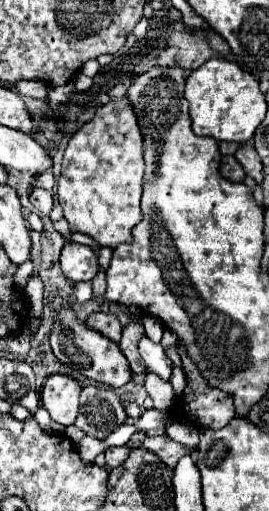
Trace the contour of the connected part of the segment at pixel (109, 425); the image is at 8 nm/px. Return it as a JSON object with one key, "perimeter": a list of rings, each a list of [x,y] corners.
{"perimeter":[[[94,385],[82,389],[76,427],[80,427],[86,435],[106,439],[116,427],[124,423],[124,419],[124,407],[120,405],[120,397],[114,391],[100,389]]]}

